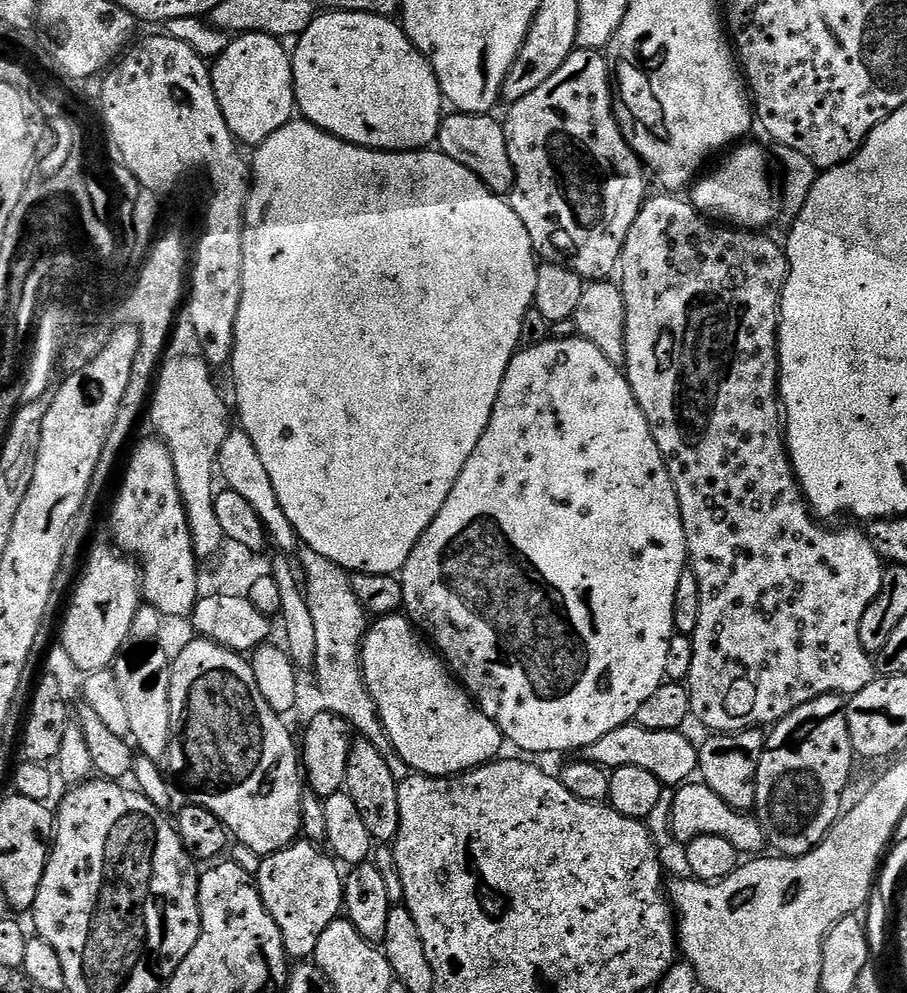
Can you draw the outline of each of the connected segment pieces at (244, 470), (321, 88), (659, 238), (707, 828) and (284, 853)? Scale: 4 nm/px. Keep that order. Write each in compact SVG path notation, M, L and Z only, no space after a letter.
M231 429L219 448L216 468L221 481L223 478L227 483L225 484L227 489L241 495L246 502L250 503L250 506L254 507L254 512L263 522L264 530L268 533L271 543L276 544L278 546L276 548L281 553L295 553L299 547L300 539L278 502L277 494L274 493L274 486L271 485L270 476L266 474L266 466L263 465L258 450L254 449L254 444L243 429Z
M325 11L323 14L317 15L316 19L312 21L312 25L299 36L295 44L296 49L292 48L290 52L295 107L300 116L304 115L301 117L307 123L316 125L319 131L328 132L340 140L345 140L348 144L357 144L360 148L378 148L381 152L414 152L427 149L437 143L440 135L440 122L446 112L446 101L440 92L440 83L430 62L414 47L404 29L395 19L374 14L358 14L357 12Z
M652 194L645 199L638 218L634 218L634 226L630 226L630 234L620 255L618 283L626 302L626 338L622 368L642 414L646 414L646 422L654 434L654 442L674 482L686 534L688 564L694 578L698 578L698 594L702 598L702 610L698 610L698 626L692 635L694 658L690 662L690 674L686 681L690 694L691 719L697 720L702 727L709 728L707 731L712 734L760 730L765 727L763 724L779 724L791 712L798 710L798 706L814 702L814 698L850 698L876 679L876 665L873 657L866 650L862 650L858 626L862 626L862 618L870 602L874 602L874 598L878 598L878 590L882 590L882 574L886 564L861 529L859 532L856 528L832 528L836 526L825 526L812 515L788 457L780 402L780 355L776 352L776 329L780 327L780 292L788 277L785 249L781 245L779 248L774 241L767 240L764 234L757 234L752 230L721 230L715 223L701 216L691 202L679 195L659 195Z
M685 782L673 792L676 793L673 794L672 805L668 808L668 828L680 846L687 846L699 836L717 836L726 838L726 842L730 842L730 846L734 846L741 854L760 854L763 853L760 851L765 851L764 832L760 829L755 815L738 812L726 802L722 802L722 798L718 798L718 794L710 790L710 786L702 782Z
M305 838L286 846L259 861L254 883L278 930L282 934L284 951L296 962L315 957L318 938L335 920L341 919L344 906L344 876L337 861L323 847Z

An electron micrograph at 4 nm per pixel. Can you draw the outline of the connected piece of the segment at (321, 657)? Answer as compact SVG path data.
M301 547L299 556L302 589L307 597L310 615L314 618L317 650L314 683L322 694L325 712L341 716L359 739L370 741L374 750L386 758L386 766L390 766L390 774L394 774L397 782L404 780L410 774L409 766L398 754L398 750L394 750L368 688L364 685L364 671L360 669L360 647L364 644L364 633L368 630L370 620L354 594L352 576L342 566L330 562L330 558L322 558L322 554L313 548Z

